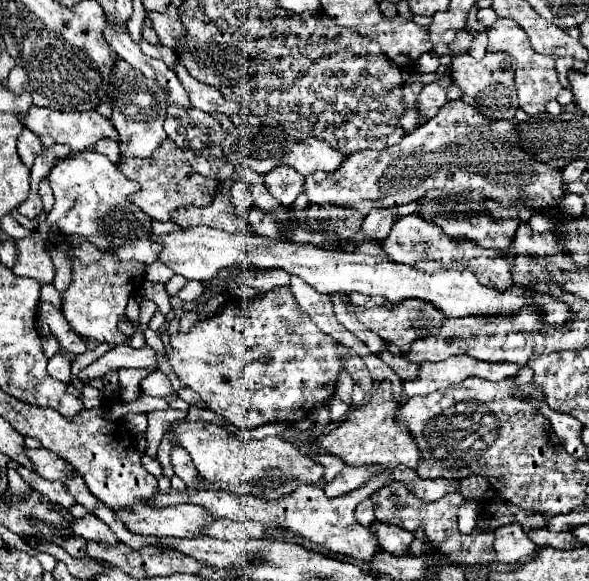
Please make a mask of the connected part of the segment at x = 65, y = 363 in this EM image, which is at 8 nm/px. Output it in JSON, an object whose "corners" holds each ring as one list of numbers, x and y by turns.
{"corners":[[56,353,54,357,48,359,48,373,58,381,68,383,70,381,70,361,62,353]]}

